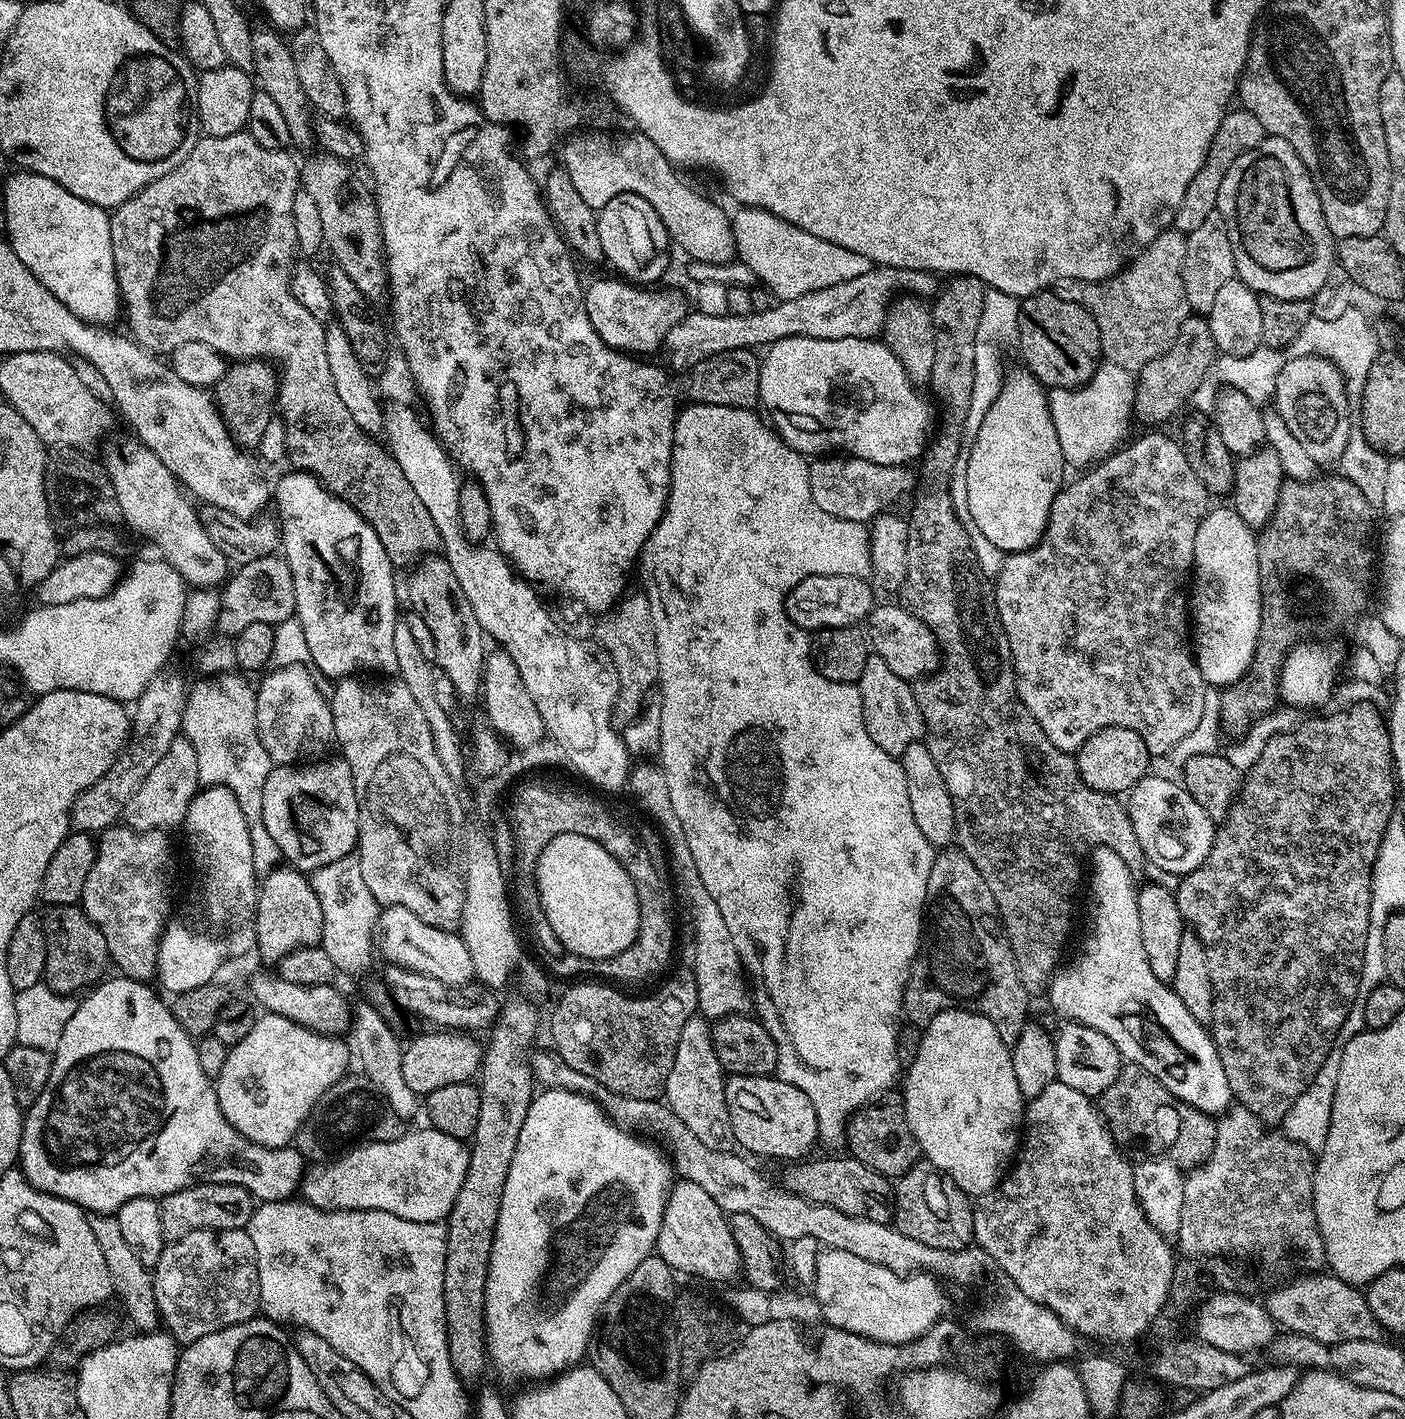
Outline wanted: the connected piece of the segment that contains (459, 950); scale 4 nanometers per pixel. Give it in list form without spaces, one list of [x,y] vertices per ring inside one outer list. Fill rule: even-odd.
[[[389,904],[379,913],[374,927],[374,944],[389,965],[400,965],[410,971],[429,975],[449,986],[467,985],[473,979],[470,950],[455,931],[435,928],[406,906]]]

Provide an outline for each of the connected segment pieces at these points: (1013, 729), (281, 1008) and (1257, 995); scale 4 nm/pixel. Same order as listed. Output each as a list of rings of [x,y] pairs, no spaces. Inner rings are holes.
[[[953,275],[949,280],[952,281],[937,291],[930,304],[934,322],[934,370],[930,389],[936,395],[941,428],[940,433],[938,428],[931,437],[918,464],[921,484],[908,520],[906,582],[902,589],[903,603],[908,611],[915,614],[939,642],[942,663],[932,675],[915,681],[912,693],[924,719],[928,749],[934,762],[938,762],[938,770],[942,770],[946,790],[954,802],[955,839],[970,862],[978,866],[978,874],[986,878],[990,894],[994,894],[998,919],[1022,986],[1030,994],[1044,994],[1062,964],[1060,955],[1072,928],[1080,875],[1084,868],[1086,872],[1090,853],[1095,848],[1109,848],[1133,870],[1145,867],[1146,857],[1136,841],[1127,807],[1121,801],[1119,804],[1115,795],[1086,786],[1078,774],[1075,755],[1058,750],[1058,746],[1046,738],[1034,714],[1026,710],[1016,688],[1010,642],[996,609],[996,593],[976,561],[965,521],[957,515],[954,502],[950,502],[949,480],[959,458],[973,393],[975,334],[981,321],[986,285],[973,276]]]
[[[256,972],[248,984],[253,998],[264,1007],[265,1013],[290,1018],[290,1022],[306,1026],[323,1036],[339,1037],[348,1032],[352,1025],[353,1009],[350,1007],[350,1001],[348,1002],[336,986],[332,984],[298,986],[298,982],[286,982],[275,975],[272,976],[267,976],[264,972]]]
[[[1284,732],[1278,733],[1274,738],[1270,738],[1270,742],[1266,742],[1266,750],[1262,750],[1262,755],[1259,756],[1258,762],[1254,762],[1254,766],[1249,768],[1246,775],[1243,777],[1240,785],[1240,794],[1236,797],[1236,801],[1233,802],[1226,819],[1216,828],[1216,837],[1212,843],[1212,849],[1208,857],[1202,862],[1202,866],[1198,866],[1192,872],[1188,872],[1185,876],[1179,877],[1177,884],[1180,885],[1175,885],[1174,888],[1181,918],[1184,920],[1185,925],[1187,925],[1191,931],[1195,932],[1196,937],[1202,942],[1202,946],[1206,946],[1206,962],[1210,962],[1210,982],[1214,990],[1214,1010],[1212,1011],[1210,1031],[1212,1033],[1214,1046],[1218,1050],[1218,1058],[1222,1058],[1222,1070],[1226,1070],[1226,1082],[1230,1082],[1232,1099],[1239,1107],[1250,1110],[1250,1114],[1254,1114],[1260,1121],[1269,1126],[1283,1125],[1286,1114],[1290,1114],[1290,1106],[1294,1106],[1294,1102],[1298,1102],[1298,1097],[1302,1094],[1302,1090],[1306,1090],[1306,1086],[1310,1086],[1310,1082],[1314,1082],[1314,1074],[1318,1074],[1318,1070],[1322,1070],[1326,1058],[1337,1047],[1338,1037],[1342,1030],[1342,1022],[1346,1022],[1346,1018],[1350,1014],[1352,1003],[1359,993],[1364,947],[1366,946],[1368,927],[1370,926],[1372,867],[1376,861],[1366,860],[1366,854],[1324,854],[1324,852],[1326,852],[1326,846],[1324,846],[1324,848],[1310,846],[1310,838],[1308,838],[1308,808],[1310,808],[1310,802],[1308,802],[1308,800],[1300,800],[1296,790],[1286,790],[1286,788],[1290,788],[1290,786],[1294,786],[1294,784],[1292,784],[1292,782],[1286,782],[1286,776],[1288,776],[1288,774],[1286,774],[1286,766],[1284,766],[1284,770],[1282,770],[1282,760],[1278,762],[1278,756],[1282,756],[1282,754],[1284,754]],[[1276,788],[1278,788],[1278,794],[1282,794],[1282,796],[1278,796],[1278,800],[1276,800],[1276,798],[1272,798],[1272,794],[1270,794],[1270,798],[1268,798],[1268,790],[1272,792],[1272,790],[1276,790]]]

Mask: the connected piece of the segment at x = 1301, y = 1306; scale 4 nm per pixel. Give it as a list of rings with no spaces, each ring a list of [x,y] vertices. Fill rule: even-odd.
[[[1301,1274],[1276,1288],[1266,1299],[1270,1318],[1284,1332],[1318,1338],[1318,1342],[1358,1342],[1381,1339],[1380,1323],[1368,1305],[1367,1295],[1359,1287],[1331,1274]]]

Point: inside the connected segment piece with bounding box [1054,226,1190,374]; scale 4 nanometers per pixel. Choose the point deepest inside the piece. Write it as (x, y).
(1139, 311)

